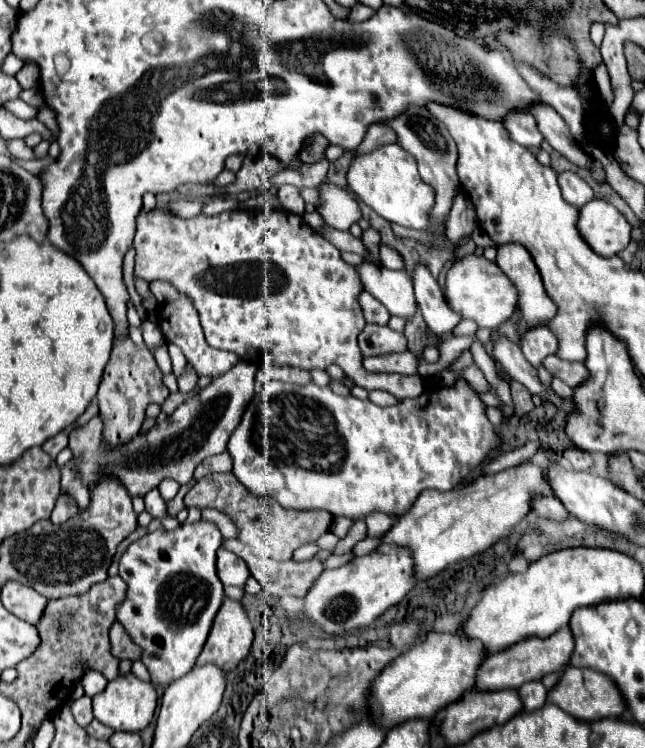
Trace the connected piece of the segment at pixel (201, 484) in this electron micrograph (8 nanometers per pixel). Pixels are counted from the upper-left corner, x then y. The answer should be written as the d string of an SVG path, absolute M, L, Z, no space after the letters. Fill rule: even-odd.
M228 452L206 458L194 472L194 480L198 482L188 490L184 504L186 508L200 508L200 510L218 508L220 512L228 512L230 520L238 528L238 540L250 546L250 550L256 556L268 556L272 560L290 560L296 548L316 542L316 518L318 518L318 538L330 530L332 526L330 512L324 512L324 510L298 512L298 510L286 510L278 502L272 502L272 500L268 504L264 504L262 498L248 500L246 488L228 470L232 470L232 458L228 456ZM212 472L226 472L226 474L212 474Z

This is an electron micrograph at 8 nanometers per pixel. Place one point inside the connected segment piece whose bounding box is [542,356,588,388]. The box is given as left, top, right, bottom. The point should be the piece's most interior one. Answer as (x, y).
(573, 373)

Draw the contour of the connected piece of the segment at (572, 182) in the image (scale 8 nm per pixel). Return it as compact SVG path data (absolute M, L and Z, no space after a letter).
M560 172L558 184L562 188L564 200L576 208L582 208L584 204L588 204L594 198L590 184L574 172Z

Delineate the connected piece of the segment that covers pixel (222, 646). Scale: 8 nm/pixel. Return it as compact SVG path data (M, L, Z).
M226 600L216 614L212 632L196 660L196 666L214 664L224 672L230 672L248 656L252 638L252 624L242 604L236 600Z

